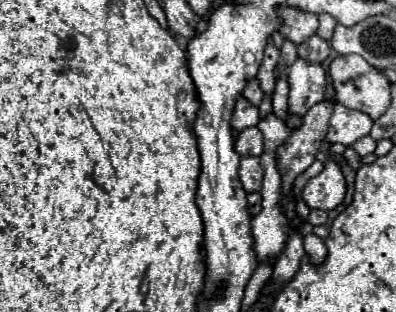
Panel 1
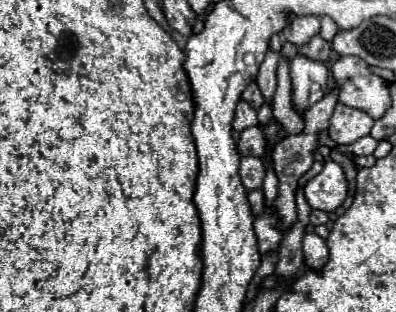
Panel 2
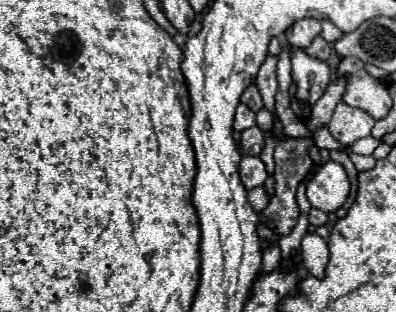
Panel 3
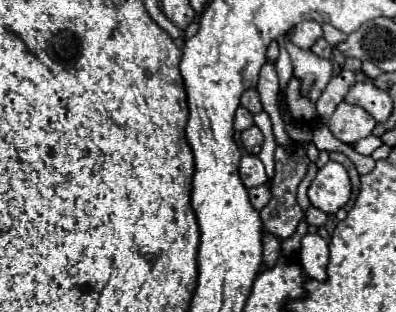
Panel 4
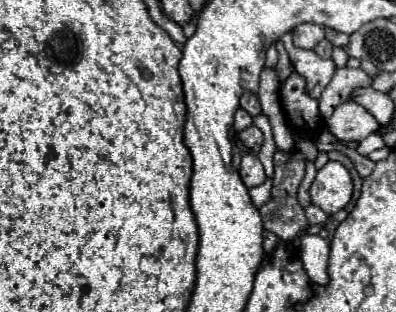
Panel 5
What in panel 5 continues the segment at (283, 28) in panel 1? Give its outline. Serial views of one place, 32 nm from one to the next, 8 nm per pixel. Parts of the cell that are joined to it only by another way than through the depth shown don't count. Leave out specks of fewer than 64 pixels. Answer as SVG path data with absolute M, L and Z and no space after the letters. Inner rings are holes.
M304 22L292 30L292 40L298 48L312 50L324 38L324 28L312 22Z

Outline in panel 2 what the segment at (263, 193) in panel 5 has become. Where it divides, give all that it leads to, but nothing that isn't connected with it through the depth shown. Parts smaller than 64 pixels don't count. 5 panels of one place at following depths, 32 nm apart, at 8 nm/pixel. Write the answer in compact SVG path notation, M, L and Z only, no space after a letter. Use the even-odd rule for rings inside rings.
M256 190L256 192L250 192L248 194L248 202L250 202L250 208L252 212L258 216L260 212L264 212L264 194L262 190Z

